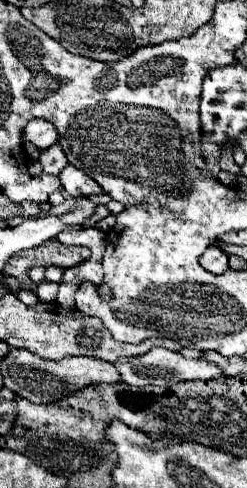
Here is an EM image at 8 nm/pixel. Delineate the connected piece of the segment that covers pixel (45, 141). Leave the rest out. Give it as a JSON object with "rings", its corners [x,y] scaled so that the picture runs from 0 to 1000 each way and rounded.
{"rings":[[[166,242],[126,246],[93,266],[93,291],[126,295],[158,307],[190,307],[198,299],[231,295],[231,283],[239,283],[239,275],[231,275],[223,258],[190,246],[166,246]]]}

